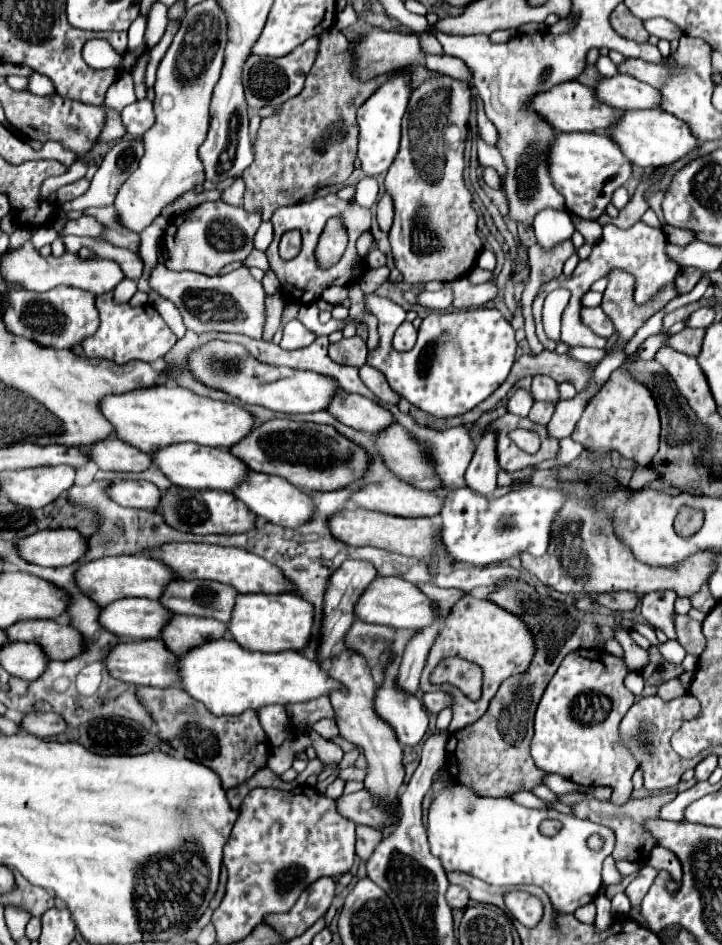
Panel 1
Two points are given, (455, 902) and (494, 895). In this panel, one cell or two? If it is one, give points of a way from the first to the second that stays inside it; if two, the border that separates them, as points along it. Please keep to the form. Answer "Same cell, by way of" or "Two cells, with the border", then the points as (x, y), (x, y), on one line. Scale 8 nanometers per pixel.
Two cells, with the border (451, 884), (464, 887), (464, 889), (468, 891), (472, 903)

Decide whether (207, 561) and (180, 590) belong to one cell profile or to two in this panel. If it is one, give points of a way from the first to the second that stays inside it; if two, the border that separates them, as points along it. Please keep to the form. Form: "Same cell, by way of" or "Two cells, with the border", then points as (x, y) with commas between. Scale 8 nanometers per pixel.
Two cells, with the border (179, 578), (186, 581), (220, 581), (220, 583), (225, 583), (227, 586), (235, 587), (241, 594)

